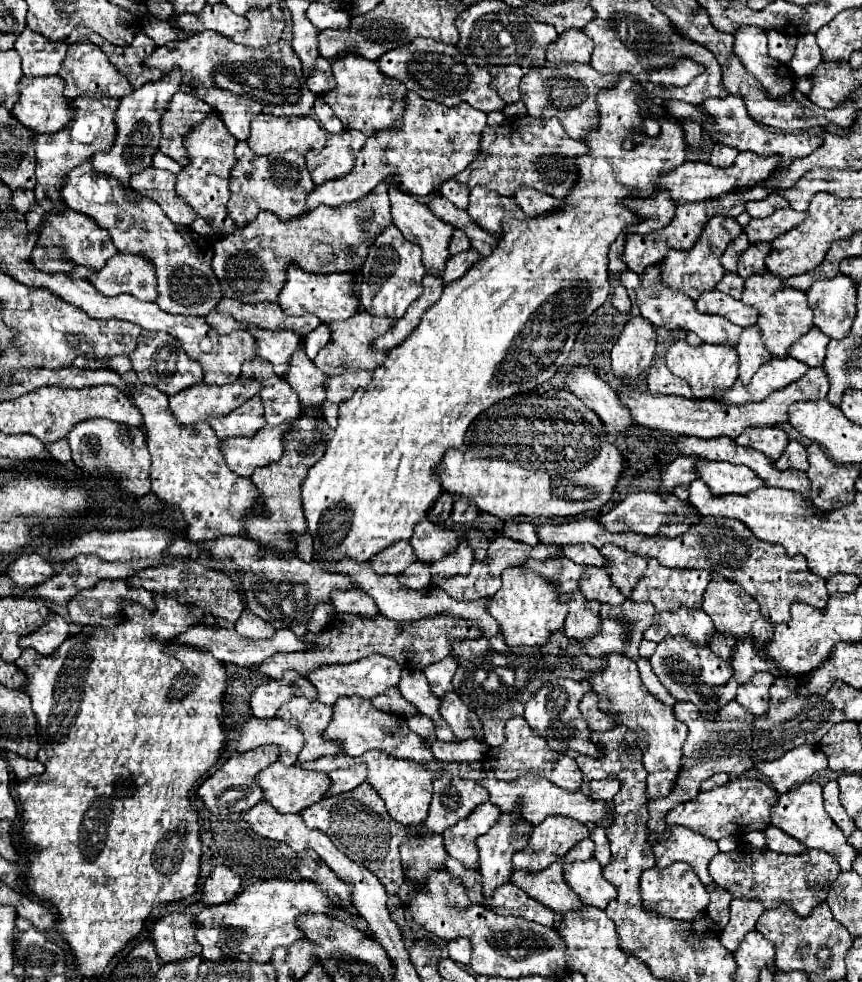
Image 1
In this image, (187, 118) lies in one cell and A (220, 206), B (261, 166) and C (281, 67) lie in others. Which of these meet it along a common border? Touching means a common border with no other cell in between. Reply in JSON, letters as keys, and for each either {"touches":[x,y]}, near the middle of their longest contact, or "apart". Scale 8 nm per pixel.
{"A":{"touches":[186,133]},"B":"apart","C":{"touches":[198,98]}}

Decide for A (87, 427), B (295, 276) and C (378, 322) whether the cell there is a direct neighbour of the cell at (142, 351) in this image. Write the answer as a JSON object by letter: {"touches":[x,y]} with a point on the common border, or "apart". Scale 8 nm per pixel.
{"A":"apart","B":"apart","C":"apart"}

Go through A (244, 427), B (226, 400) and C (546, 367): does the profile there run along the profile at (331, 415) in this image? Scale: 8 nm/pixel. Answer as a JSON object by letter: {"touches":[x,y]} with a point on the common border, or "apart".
{"A":"apart","B":"apart","C":{"touches":[359,387]}}

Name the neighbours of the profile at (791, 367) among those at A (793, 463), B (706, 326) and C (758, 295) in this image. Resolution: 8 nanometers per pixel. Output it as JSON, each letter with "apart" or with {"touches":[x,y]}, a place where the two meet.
{"A":"apart","B":"apart","C":{"touches":[781,357]}}

